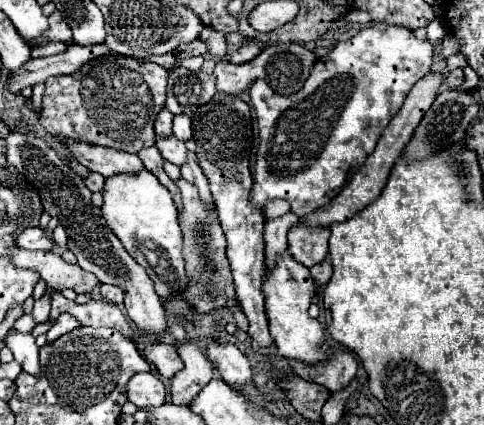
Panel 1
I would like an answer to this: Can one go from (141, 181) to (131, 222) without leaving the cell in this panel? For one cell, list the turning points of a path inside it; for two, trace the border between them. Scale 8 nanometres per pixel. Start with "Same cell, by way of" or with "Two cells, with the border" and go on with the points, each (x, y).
Same cell, by way of (131, 202)

